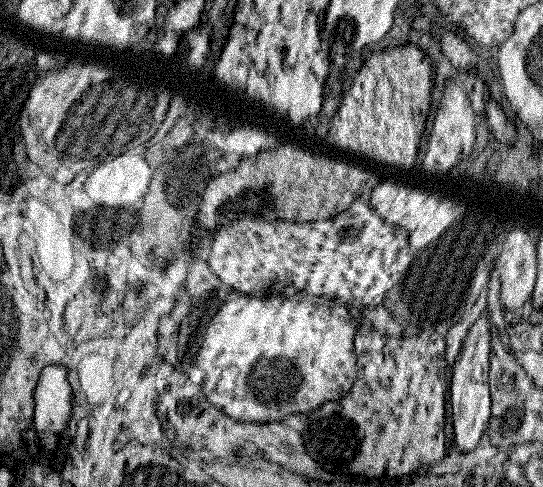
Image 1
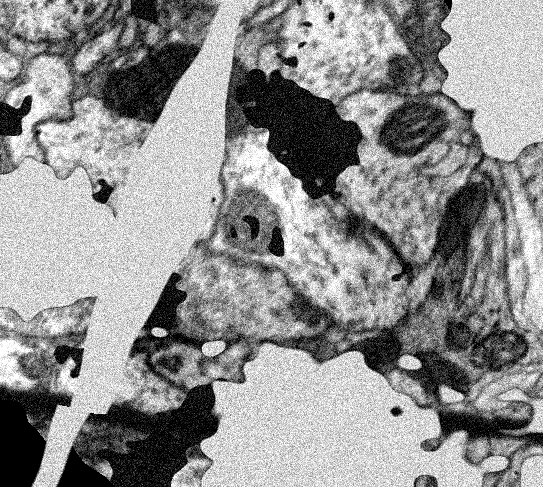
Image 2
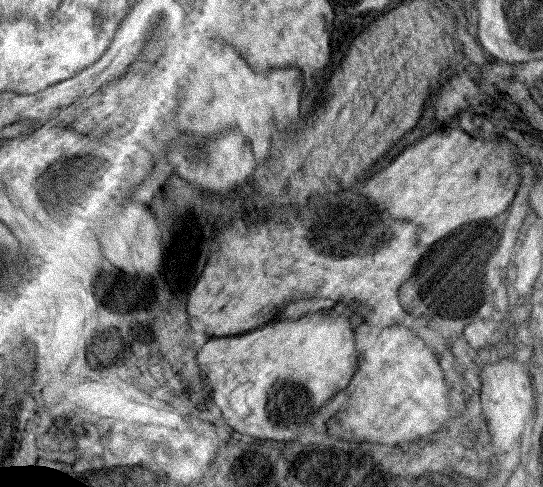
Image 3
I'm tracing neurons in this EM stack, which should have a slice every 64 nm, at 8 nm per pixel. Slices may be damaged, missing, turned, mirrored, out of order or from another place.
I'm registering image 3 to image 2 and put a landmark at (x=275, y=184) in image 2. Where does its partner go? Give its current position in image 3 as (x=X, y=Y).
(x=357, y=268)

